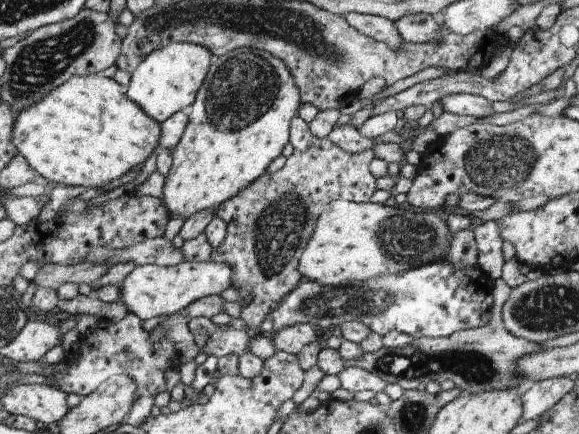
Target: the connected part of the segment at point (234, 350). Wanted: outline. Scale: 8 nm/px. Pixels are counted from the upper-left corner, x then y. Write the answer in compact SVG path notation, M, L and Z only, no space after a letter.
M233 326L219 327L209 334L207 344L202 348L207 356L221 359L225 355L235 354L241 356L249 352L250 340L245 330L236 330Z

